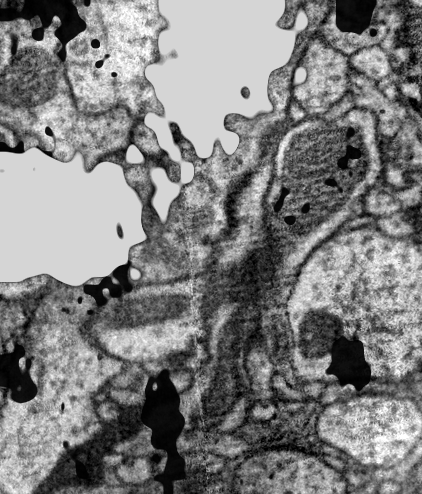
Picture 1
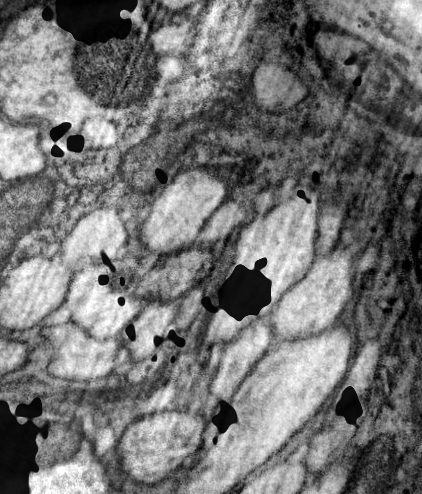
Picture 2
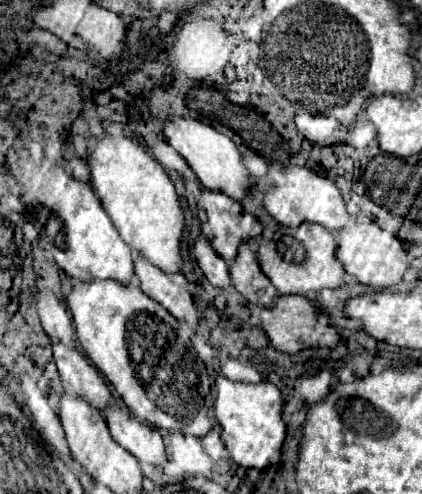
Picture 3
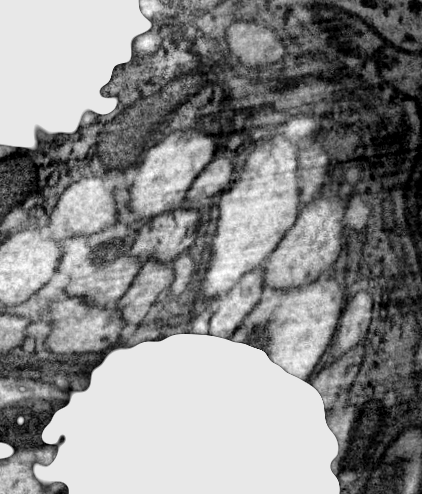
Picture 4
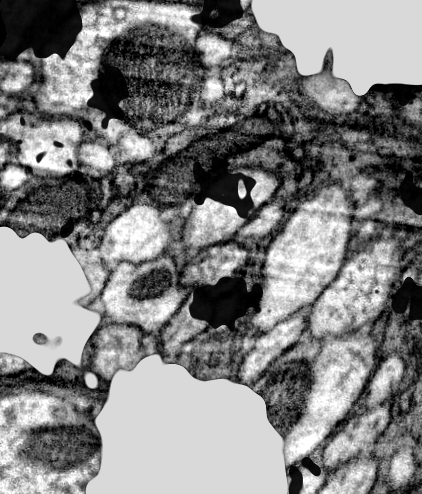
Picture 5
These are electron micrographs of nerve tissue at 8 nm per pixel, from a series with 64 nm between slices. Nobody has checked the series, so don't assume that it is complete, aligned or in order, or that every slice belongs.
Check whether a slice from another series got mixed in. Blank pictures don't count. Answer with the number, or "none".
1

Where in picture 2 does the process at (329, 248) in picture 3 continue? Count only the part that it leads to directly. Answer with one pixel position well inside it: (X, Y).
(100, 296)

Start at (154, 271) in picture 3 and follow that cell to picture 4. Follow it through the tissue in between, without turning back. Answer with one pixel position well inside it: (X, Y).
(234, 308)

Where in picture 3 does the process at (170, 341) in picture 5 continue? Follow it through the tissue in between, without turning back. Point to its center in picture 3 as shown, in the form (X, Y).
(244, 273)

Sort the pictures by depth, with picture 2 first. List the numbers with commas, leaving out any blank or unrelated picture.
2, 4, 5, 3

